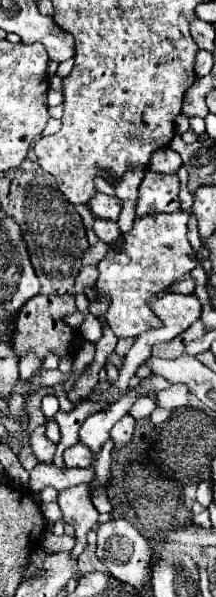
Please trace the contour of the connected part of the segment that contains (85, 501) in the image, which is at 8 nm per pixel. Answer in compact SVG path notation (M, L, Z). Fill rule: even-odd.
M77 484L59 492L59 508L67 524L75 528L76 543L71 551L76 567L78 557L87 545L87 532L97 524L99 512L91 502L89 484Z

